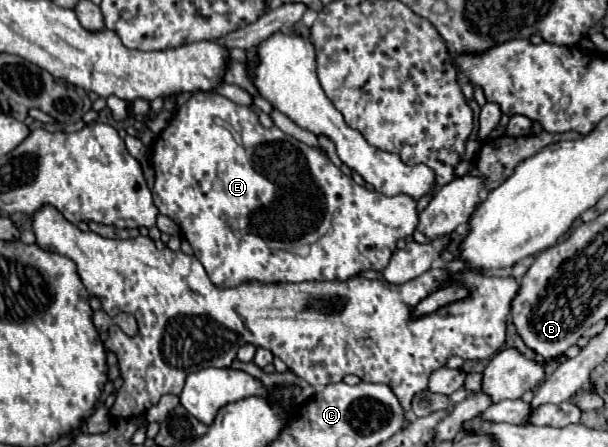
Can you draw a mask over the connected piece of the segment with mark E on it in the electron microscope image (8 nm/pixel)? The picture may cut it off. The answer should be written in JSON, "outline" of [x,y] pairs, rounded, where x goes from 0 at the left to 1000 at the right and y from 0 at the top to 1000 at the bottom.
{"outline":[[[322,206],[306,233],[299,233],[289,246],[286,264],[276,273],[276,282],[266,291],[266,300],[253,318],[253,380],[257,380],[257,407],[253,407],[250,434],[253,434],[257,465],[263,470],[263,479],[283,488],[296,506],[299,528],[319,555],[319,573],[332,586],[345,626],[359,640],[388,640],[405,626],[428,626],[428,631],[572,626],[572,622],[586,617],[592,604],[628,604],[628,595],[635,595],[641,568],[651,559],[655,537],[674,528],[688,501],[684,447],[678,438],[671,438],[671,434],[635,438],[618,425],[589,416],[576,394],[569,394],[559,376],[553,376],[526,336],[490,318],[487,309],[467,300],[454,282],[434,286],[424,273],[421,251],[414,251],[408,237],[395,237],[368,215],[359,215],[359,210]]]}

